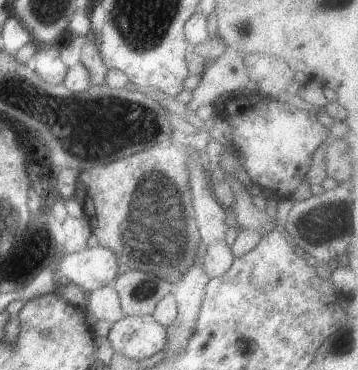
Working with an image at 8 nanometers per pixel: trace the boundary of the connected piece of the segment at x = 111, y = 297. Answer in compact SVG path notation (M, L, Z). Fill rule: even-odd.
M112 285L99 286L88 292L88 299L85 306L96 320L105 320L111 324L124 316L120 309L120 302L117 293Z

